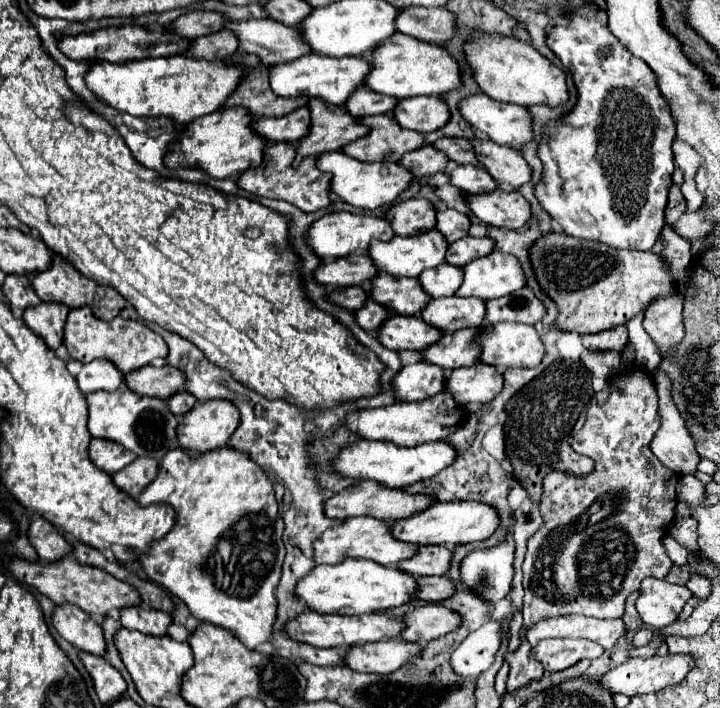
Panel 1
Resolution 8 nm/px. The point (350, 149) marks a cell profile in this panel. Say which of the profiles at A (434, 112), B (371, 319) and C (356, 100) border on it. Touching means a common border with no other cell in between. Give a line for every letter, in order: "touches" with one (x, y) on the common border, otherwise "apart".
A: touches (404, 127)
B: apart
C: touches (374, 114)

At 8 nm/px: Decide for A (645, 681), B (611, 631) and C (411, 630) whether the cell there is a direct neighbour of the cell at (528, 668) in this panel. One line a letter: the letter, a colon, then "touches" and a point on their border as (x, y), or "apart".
A: apart
B: touches (527, 640)
C: apart

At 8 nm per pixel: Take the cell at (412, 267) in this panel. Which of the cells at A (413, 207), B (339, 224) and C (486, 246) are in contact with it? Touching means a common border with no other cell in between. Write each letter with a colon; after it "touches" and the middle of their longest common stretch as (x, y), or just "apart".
A: touches (414, 234)
B: touches (379, 240)
C: touches (445, 253)

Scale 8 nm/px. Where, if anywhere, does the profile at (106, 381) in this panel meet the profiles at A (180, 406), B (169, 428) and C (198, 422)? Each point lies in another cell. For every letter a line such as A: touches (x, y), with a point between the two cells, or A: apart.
A: apart
B: touches (105, 390)
C: apart

